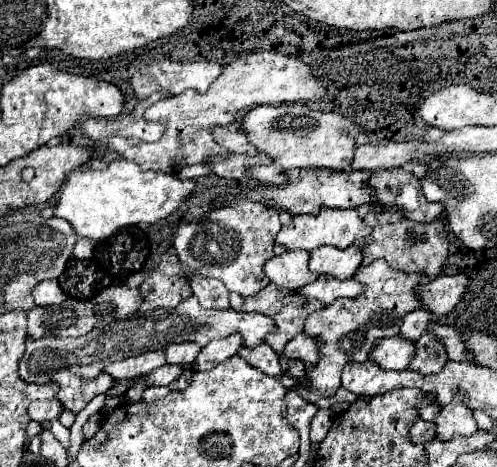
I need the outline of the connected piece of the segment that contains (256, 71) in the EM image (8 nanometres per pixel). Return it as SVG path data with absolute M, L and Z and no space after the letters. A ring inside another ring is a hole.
M250 53L226 65L222 69L222 75L216 77L204 93L200 93L198 89L188 89L176 97L162 99L148 107L144 119L164 121L166 125L166 131L158 141L144 143L138 139L110 137L108 147L120 157L138 163L144 169L178 173L186 165L186 161L188 165L194 165L202 163L206 157L228 155L228 151L224 151L216 141L212 141L212 125L230 125L238 121L248 109L258 105L276 105L298 99L320 99L322 95L326 95L326 91L328 87L312 75L310 65L282 53Z

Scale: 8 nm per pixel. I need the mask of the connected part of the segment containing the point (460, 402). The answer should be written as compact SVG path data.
M464 391L456 393L452 403L448 403L448 407L442 409L442 413L434 419L434 423L438 427L436 437L440 441L448 441L454 435L460 435L460 437L476 435L476 431L478 431L476 419L474 419L472 411L466 407Z

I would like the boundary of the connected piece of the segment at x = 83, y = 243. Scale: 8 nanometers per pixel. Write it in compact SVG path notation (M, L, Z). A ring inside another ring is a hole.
M84 237L78 239L76 247L72 249L74 259L90 259L90 257L92 257L92 247L94 247L92 239L84 239Z

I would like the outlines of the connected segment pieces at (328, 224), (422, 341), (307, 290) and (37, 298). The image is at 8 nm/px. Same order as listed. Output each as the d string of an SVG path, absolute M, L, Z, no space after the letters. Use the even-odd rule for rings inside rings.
M322 207L318 215L300 215L292 217L290 223L284 223L276 237L276 245L286 247L286 251L312 251L322 245L332 245L338 249L344 249L352 245L358 239L364 239L370 235L370 227L366 227L358 215L356 209L328 209Z
M424 333L416 343L416 355L412 357L412 363L408 367L412 367L412 371L424 371L424 373L438 373L448 357L444 351L444 345L438 341L438 337L434 337L432 333ZM436 351L442 351L440 355L436 355Z
M318 275L316 281L300 287L296 293L306 299L316 299L322 305L330 305L336 297L356 297L358 293L362 293L362 289L362 283L354 279L340 281L330 275Z
M42 281L32 289L34 303L40 307L50 307L50 305L60 305L66 295L60 291L60 287L54 281Z

